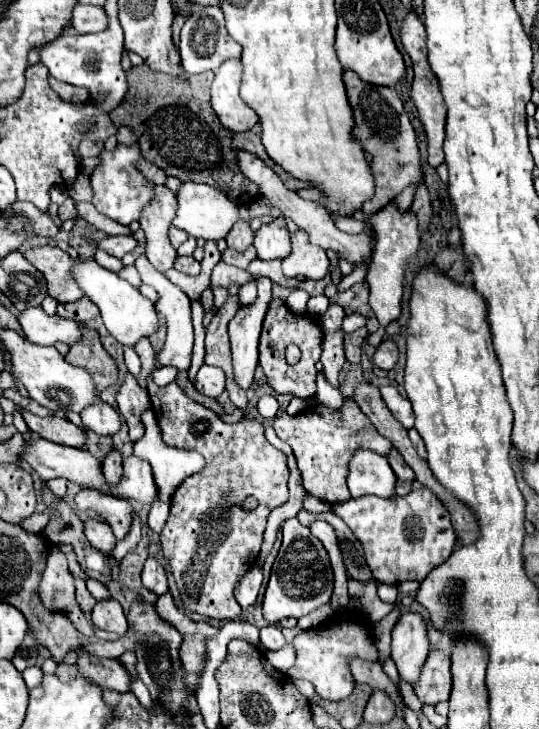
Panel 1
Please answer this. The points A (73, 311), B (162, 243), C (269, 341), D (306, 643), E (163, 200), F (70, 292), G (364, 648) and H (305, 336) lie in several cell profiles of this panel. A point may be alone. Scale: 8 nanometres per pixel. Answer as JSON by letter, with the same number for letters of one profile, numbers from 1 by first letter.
{"A":1,"B":2,"C":3,"D":4,"E":2,"F":5,"G":4,"H":3}

